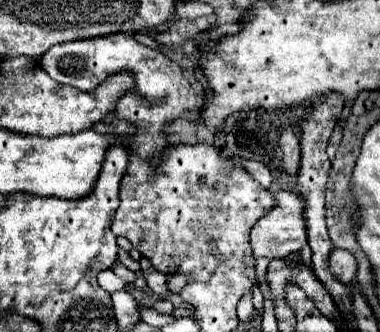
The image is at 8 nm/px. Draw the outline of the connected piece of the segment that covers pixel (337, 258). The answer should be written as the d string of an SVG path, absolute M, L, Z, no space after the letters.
M333 250L331 252L331 272L343 282L343 284L349 284L355 280L355 274L357 274L357 262L355 262L355 256L347 250Z

